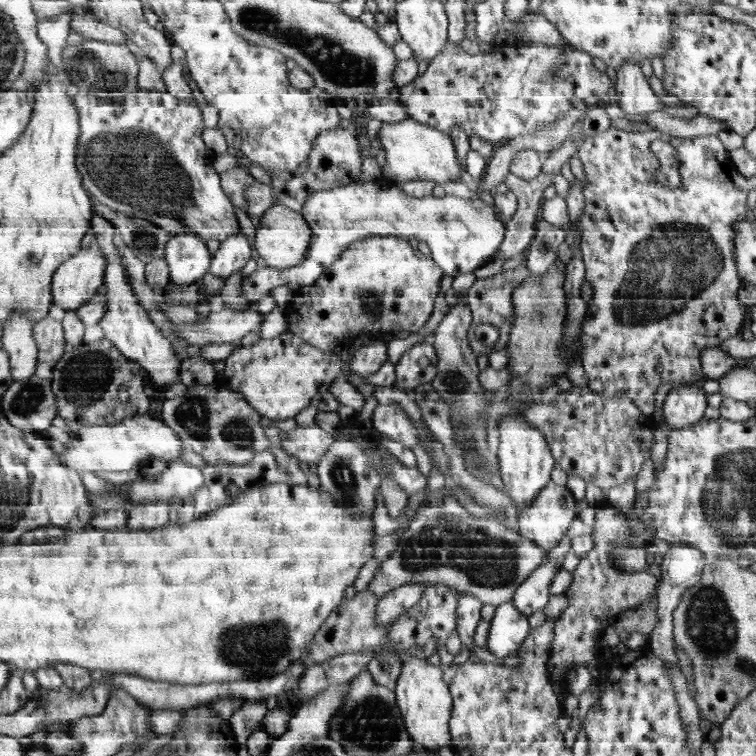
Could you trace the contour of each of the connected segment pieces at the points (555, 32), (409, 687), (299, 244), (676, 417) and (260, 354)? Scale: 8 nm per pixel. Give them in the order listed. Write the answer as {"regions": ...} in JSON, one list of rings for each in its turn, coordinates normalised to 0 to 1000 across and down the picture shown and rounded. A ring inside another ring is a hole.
{"regions":[[[[697,13],[692,26],[684,32],[687,34],[697,32],[697,45],[692,45],[692,56],[710,56],[710,58],[729,61],[734,66],[750,66],[753,63],[753,56],[745,50],[742,40],[734,32],[729,32],[716,16],[700,19],[700,13]]],[[[533,870],[533,894],[525,905],[525,923],[530,944],[536,947],[538,966],[552,987],[562,987],[565,992],[581,992],[599,987],[597,974],[597,950],[602,937],[602,923],[597,915],[597,902],[589,897],[581,881],[567,878],[557,870]]],[[[374,270],[361,272],[343,294],[340,294],[340,317],[337,325],[345,336],[345,344],[351,352],[364,354],[369,360],[380,360],[385,354],[396,354],[406,349],[406,339],[411,333],[411,323],[417,315],[417,304],[411,302],[411,294],[388,275],[380,275]]],[[[890,511],[880,524],[874,558],[885,561],[888,569],[901,569],[922,561],[933,550],[930,519],[933,516],[927,511]]],[[[380,439],[364,450],[343,450],[335,460],[311,463],[300,479],[292,497],[303,508],[306,519],[321,521],[329,537],[361,558],[374,558],[380,553],[393,553],[411,529],[422,524],[425,511],[438,511],[438,505],[451,497],[454,481],[440,466],[417,460],[406,450]]]]}

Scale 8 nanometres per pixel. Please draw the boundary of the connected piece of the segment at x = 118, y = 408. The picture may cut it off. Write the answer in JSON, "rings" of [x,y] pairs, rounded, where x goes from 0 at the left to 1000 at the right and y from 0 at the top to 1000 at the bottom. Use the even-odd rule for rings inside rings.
{"rings":[[[131,450],[131,452],[120,452],[120,455],[107,455],[99,458],[97,463],[89,463],[89,468],[78,476],[78,481],[67,489],[70,492],[70,519],[67,524],[75,526],[75,537],[78,537],[78,550],[89,558],[89,569],[104,569],[107,563],[149,563],[149,561],[160,561],[160,556],[171,556],[176,550],[194,550],[197,548],[197,537],[200,537],[200,524],[192,521],[192,516],[197,516],[194,508],[194,492],[189,489],[187,481],[176,479],[173,474],[168,474],[149,450]]]}

